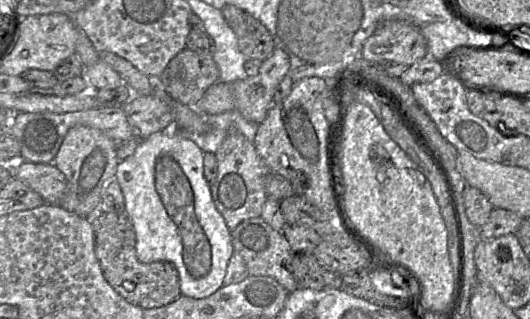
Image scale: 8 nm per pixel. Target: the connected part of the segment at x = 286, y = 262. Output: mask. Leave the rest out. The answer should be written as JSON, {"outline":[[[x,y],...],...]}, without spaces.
{"outline":[[[260,216],[242,221],[231,232],[233,253],[239,254],[249,275],[262,275],[274,278],[287,293],[298,288],[291,267],[292,250],[281,231],[274,230]]]}

